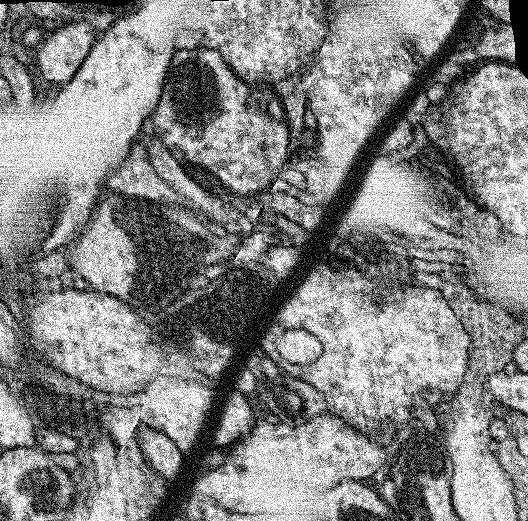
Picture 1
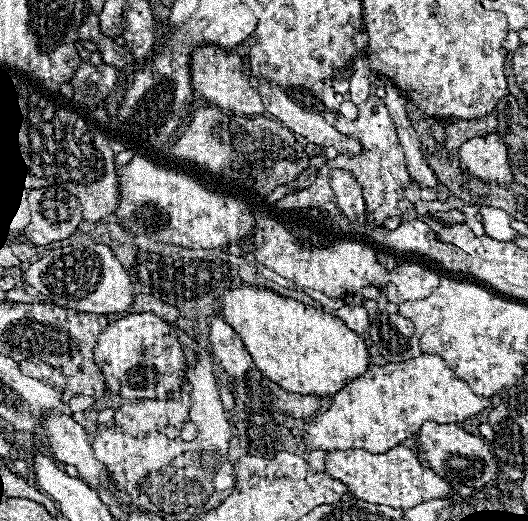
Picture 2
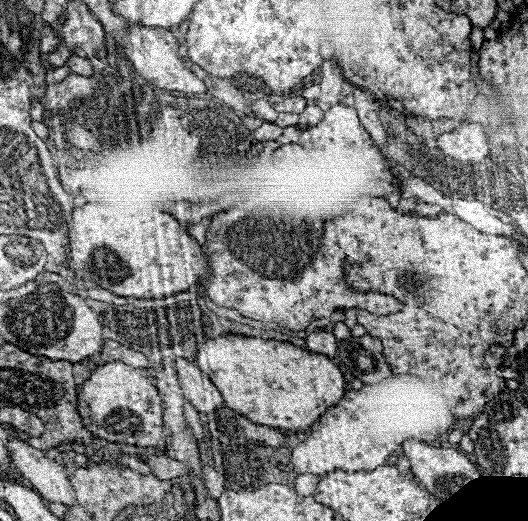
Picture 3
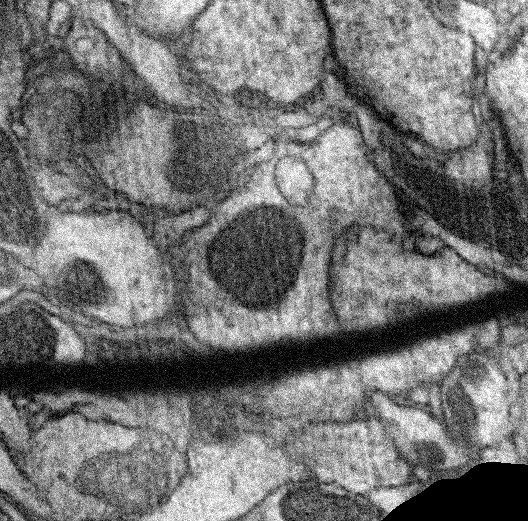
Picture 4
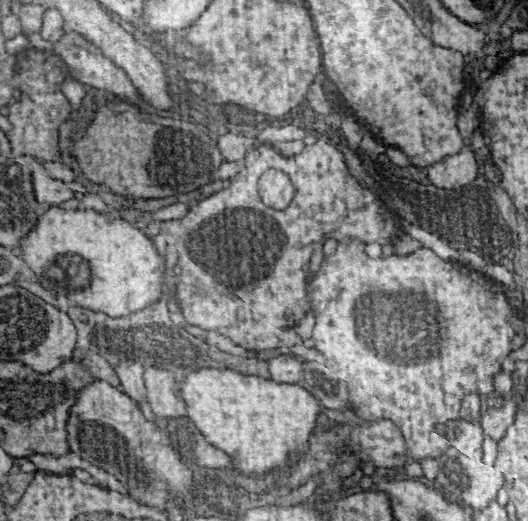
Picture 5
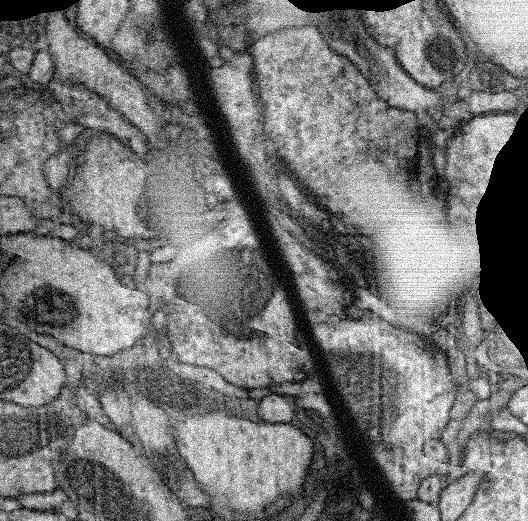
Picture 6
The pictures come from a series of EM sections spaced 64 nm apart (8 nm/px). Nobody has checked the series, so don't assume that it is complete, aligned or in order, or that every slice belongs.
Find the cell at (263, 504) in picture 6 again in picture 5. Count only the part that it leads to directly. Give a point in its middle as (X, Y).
(257, 421)

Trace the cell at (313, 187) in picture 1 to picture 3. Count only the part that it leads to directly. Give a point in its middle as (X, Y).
(332, 76)

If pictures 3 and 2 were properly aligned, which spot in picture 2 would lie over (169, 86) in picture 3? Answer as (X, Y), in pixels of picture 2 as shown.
(222, 102)

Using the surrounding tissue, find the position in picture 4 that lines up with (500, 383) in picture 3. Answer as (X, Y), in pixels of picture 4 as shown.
(469, 338)

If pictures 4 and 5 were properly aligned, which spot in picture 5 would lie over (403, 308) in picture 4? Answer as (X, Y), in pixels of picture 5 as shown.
(378, 302)

